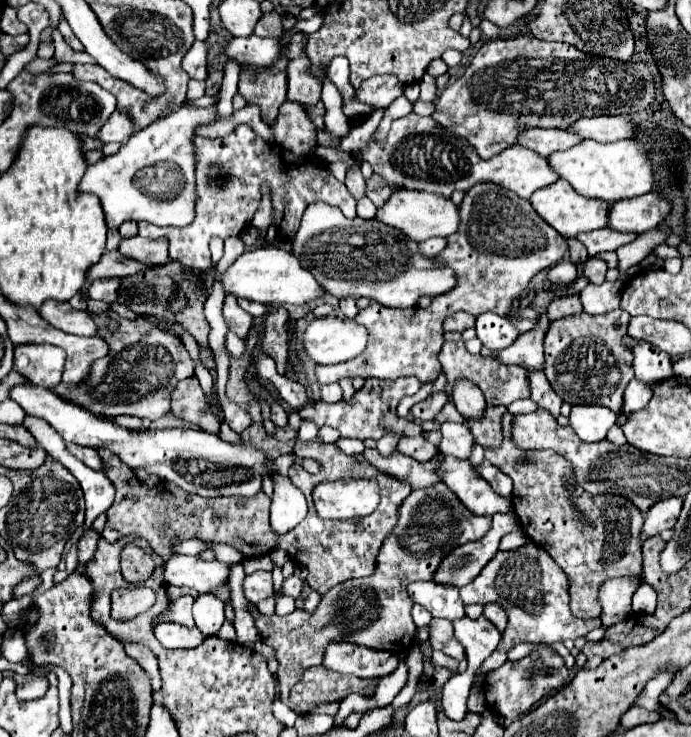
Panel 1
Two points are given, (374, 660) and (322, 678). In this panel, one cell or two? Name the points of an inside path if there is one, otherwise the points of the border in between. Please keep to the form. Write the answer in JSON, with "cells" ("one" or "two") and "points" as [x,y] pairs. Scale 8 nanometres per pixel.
{"cells":"two","points":[[322,665],[326,667],[326,669],[329,669],[330,671],[342,672],[346,675],[355,675],[356,677],[361,677],[362,679],[380,678]]}

